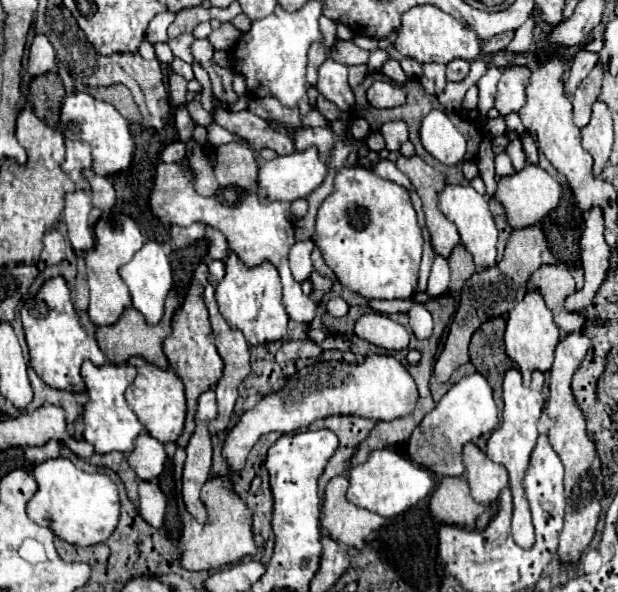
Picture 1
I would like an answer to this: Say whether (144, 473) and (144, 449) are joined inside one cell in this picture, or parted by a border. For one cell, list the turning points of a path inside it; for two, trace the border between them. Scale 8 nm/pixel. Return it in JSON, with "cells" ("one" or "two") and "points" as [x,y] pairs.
{"cells":"one","points":[[143,461]]}

